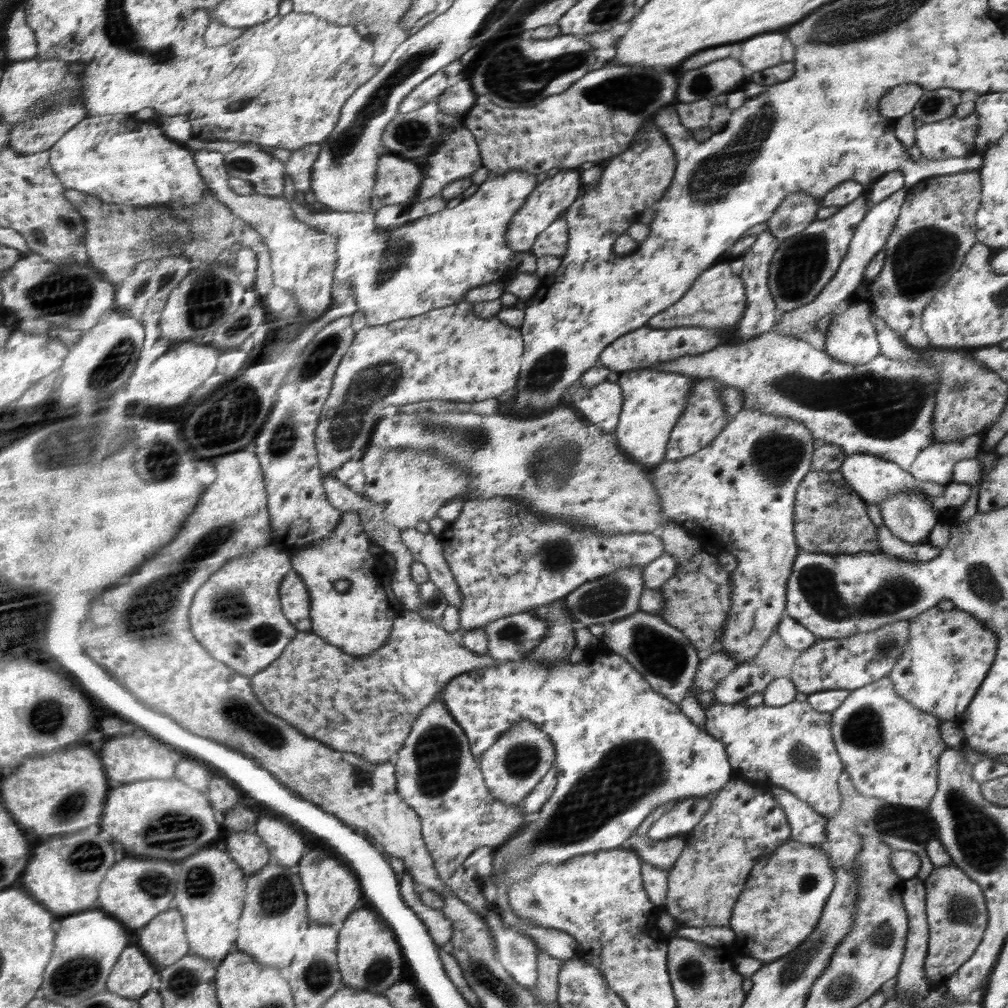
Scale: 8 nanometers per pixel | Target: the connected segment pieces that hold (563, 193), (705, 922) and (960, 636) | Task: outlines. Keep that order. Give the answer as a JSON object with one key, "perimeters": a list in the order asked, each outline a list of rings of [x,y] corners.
{"perimeters":[[[[564,170],[555,174],[554,177],[545,179],[536,186],[534,192],[527,198],[526,204],[516,212],[515,218],[508,228],[507,238],[512,250],[516,253],[530,252],[531,246],[539,238],[539,234],[547,229],[556,219],[560,219],[565,210],[578,198],[582,189],[580,172],[577,170]]],[[[735,776],[730,779],[718,793],[713,794],[712,796],[712,805],[710,812],[706,814],[702,821],[695,826],[694,829],[691,829],[690,833],[687,833],[687,844],[686,848],[683,850],[682,856],[678,861],[675,862],[675,865],[672,867],[672,870],[667,871],[668,874],[668,884],[667,884],[667,902],[660,909],[664,912],[670,913],[676,921],[681,925],[690,926],[690,927],[706,927],[706,926],[726,926],[729,925],[729,920],[732,916],[732,910],[740,892],[744,890],[744,884],[750,876],[750,870],[755,868],[755,864],[762,858],[768,857],[768,854],[772,854],[780,845],[783,845],[784,842],[791,838],[791,823],[787,818],[787,813],[783,809],[783,806],[779,804],[778,798],[770,790],[760,790],[760,788],[755,788],[753,782],[750,780],[743,780]]],[[[936,605],[926,613],[910,619],[909,622],[911,634],[907,648],[903,656],[900,656],[899,664],[896,664],[888,677],[895,683],[896,691],[920,710],[936,715],[944,721],[958,720],[972,702],[974,694],[978,692],[978,686],[984,682],[986,674],[990,672],[990,666],[994,664],[998,637],[995,631],[986,627],[970,612],[956,606],[946,611]]]]}

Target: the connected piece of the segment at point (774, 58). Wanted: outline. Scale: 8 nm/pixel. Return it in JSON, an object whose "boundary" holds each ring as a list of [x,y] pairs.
{"boundary":[[[778,32],[760,34],[760,38],[750,38],[742,44],[738,60],[748,72],[772,68],[782,62],[782,44],[784,36]]]}

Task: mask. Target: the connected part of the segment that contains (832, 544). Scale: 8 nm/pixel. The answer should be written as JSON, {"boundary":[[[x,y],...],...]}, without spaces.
{"boundary":[[[812,470],[804,476],[795,495],[794,534],[797,546],[804,553],[852,555],[883,552],[878,527],[868,518],[868,510],[854,492],[851,483],[840,472]]]}

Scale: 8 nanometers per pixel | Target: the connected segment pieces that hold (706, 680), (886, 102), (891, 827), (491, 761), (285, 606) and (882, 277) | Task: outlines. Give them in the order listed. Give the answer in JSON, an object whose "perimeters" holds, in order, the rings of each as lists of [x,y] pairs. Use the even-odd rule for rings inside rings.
{"perimeters":[[[[713,650],[700,658],[692,683],[692,692],[711,692],[724,677],[739,666],[739,661],[720,650]]],[[[920,85],[896,86],[883,96],[879,102],[879,109],[884,117],[894,121],[912,113],[925,92]]],[[[886,805],[875,812],[874,828],[881,834],[882,841],[890,846],[892,851],[896,848],[888,842],[906,842],[906,848],[898,850],[911,850],[916,852],[921,860],[920,880],[926,879],[935,867],[926,856],[926,844],[932,835],[938,834],[938,826],[932,818],[929,809],[918,810],[914,807],[902,805]],[[889,835],[892,840],[884,840]]],[[[520,721],[512,726],[479,760],[487,789],[504,804],[519,804],[555,766],[556,746],[535,722]]],[[[294,569],[282,578],[279,586],[282,612],[299,632],[311,632],[310,596],[308,590]]],[[[966,169],[962,173],[928,177],[918,185],[907,189],[908,202],[904,202],[904,214],[896,221],[896,234],[888,237],[885,261],[880,274],[872,280],[868,299],[874,316],[884,319],[888,326],[903,338],[913,324],[917,324],[930,300],[958,272],[966,253],[977,243],[975,216],[980,205],[980,173]]]]}

